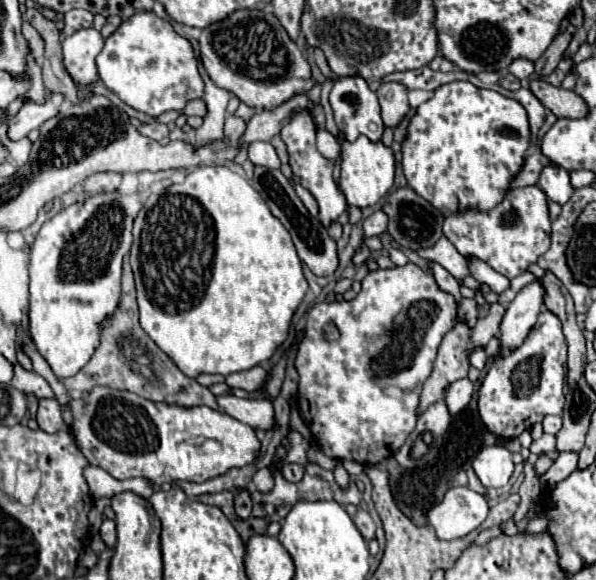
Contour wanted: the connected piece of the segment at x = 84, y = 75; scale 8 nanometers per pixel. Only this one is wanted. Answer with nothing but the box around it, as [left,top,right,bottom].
[64,28,104,90]

